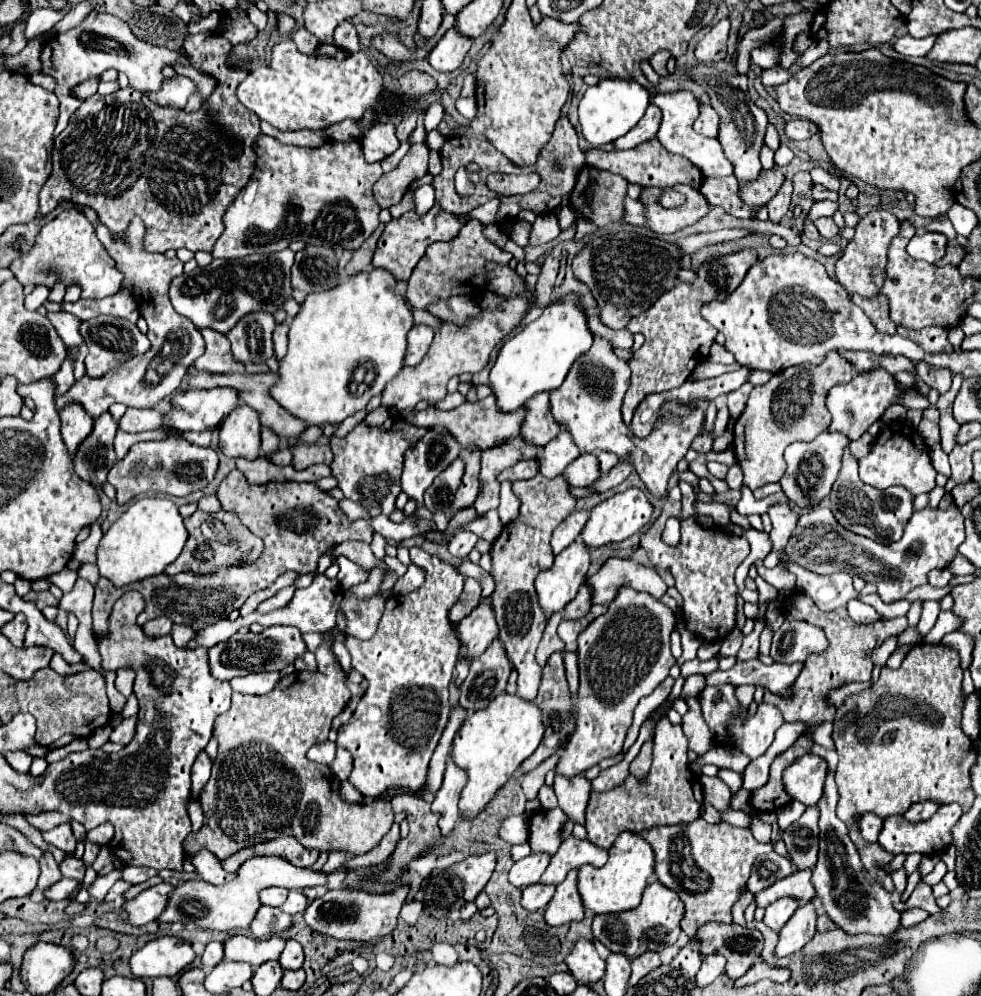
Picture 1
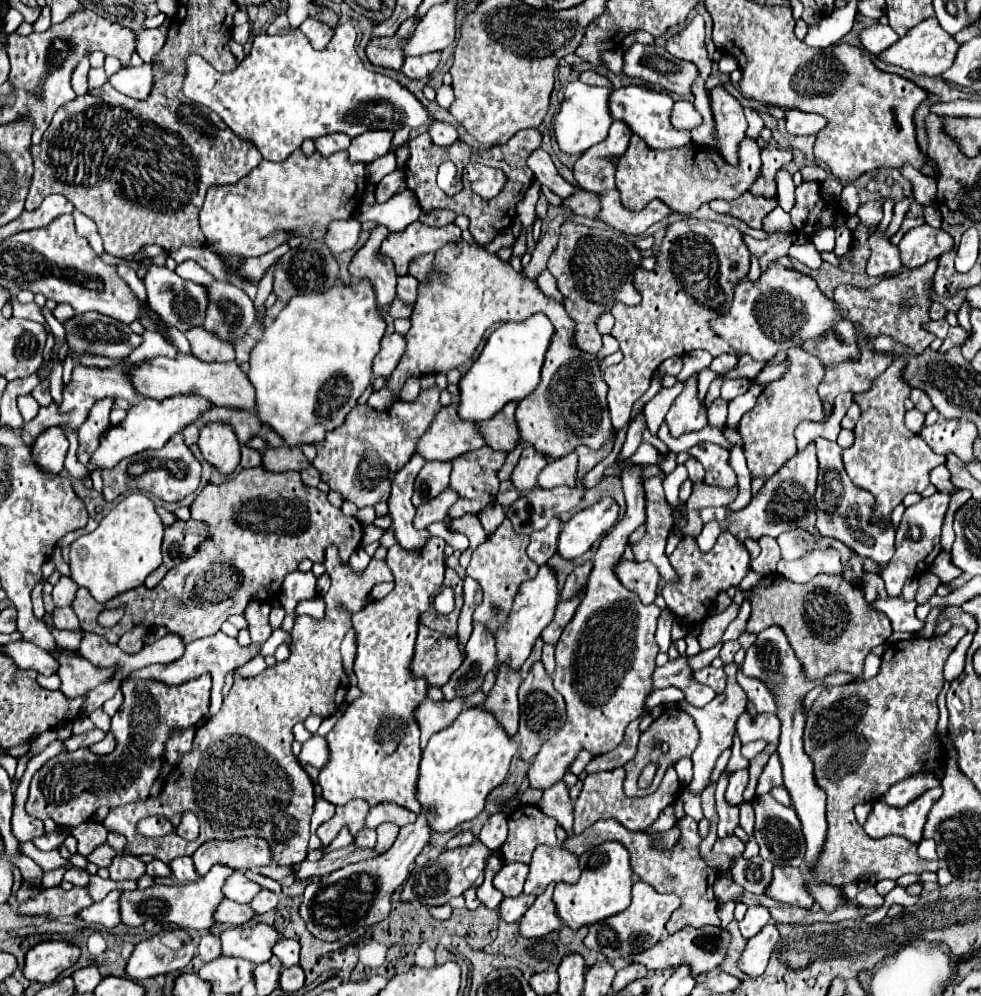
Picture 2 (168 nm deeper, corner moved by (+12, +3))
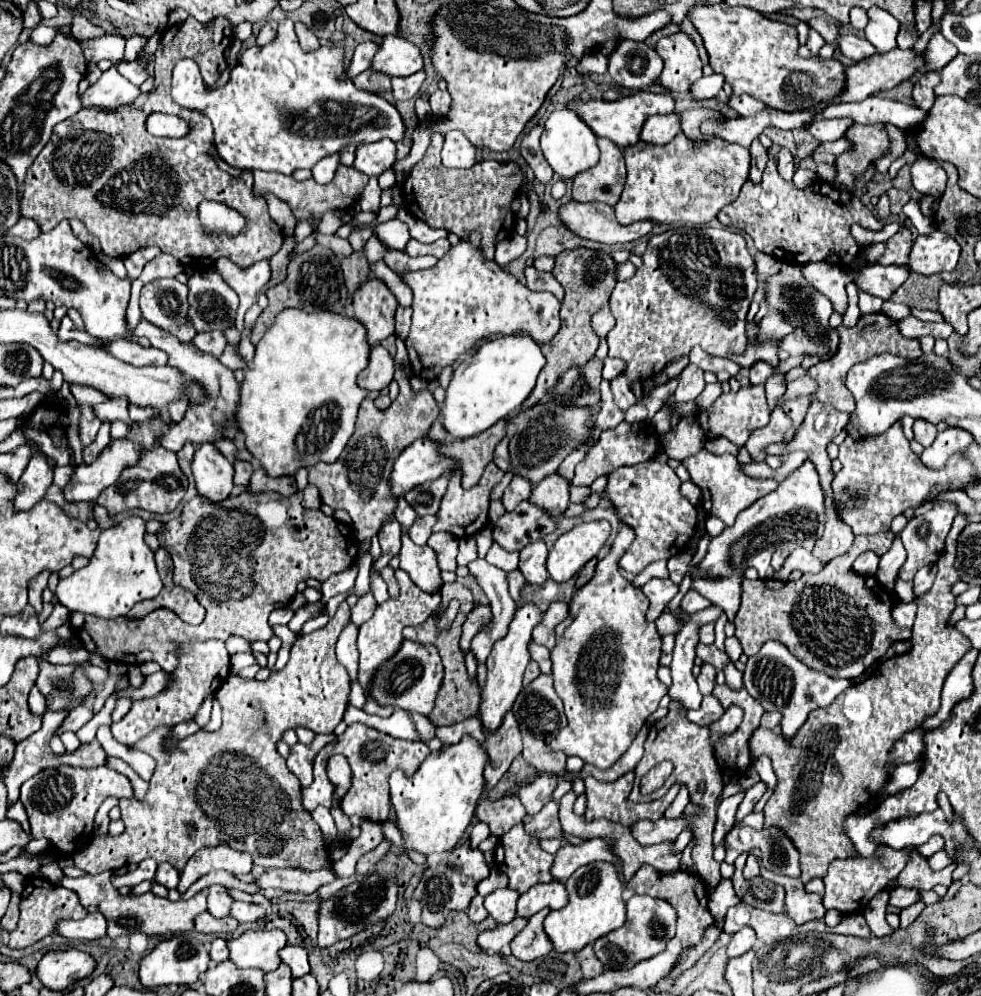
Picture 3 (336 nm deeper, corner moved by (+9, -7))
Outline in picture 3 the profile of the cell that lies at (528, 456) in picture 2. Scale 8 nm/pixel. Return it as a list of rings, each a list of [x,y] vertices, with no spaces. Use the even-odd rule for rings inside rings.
[[[515,474],[513,480],[511,480],[511,484],[507,486],[503,498],[501,498],[503,508],[505,508],[507,512],[511,512],[519,502],[523,502],[525,498],[529,498],[529,494],[531,494],[531,484],[529,484],[529,480],[525,480],[525,478],[521,478],[519,474]]]

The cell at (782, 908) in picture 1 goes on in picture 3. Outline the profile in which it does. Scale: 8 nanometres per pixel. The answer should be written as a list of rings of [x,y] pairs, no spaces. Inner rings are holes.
[[[743,928],[731,936],[731,940],[727,944],[727,956],[737,958],[737,956],[745,954],[747,950],[751,950],[755,946],[755,942],[757,942],[757,938],[755,938],[753,928]]]

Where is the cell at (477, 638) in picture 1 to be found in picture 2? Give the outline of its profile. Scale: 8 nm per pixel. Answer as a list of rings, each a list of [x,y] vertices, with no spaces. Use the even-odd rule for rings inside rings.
[[[426,626],[418,628],[416,652],[412,662],[414,676],[424,676],[430,686],[444,686],[452,672],[462,664],[464,654],[454,636],[440,636]]]

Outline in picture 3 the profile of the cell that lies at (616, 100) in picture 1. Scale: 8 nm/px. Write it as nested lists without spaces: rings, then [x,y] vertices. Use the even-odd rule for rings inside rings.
[[[559,110],[551,112],[543,126],[541,134],[541,152],[547,160],[547,164],[553,168],[553,172],[563,178],[575,178],[579,172],[589,170],[599,162],[599,148],[597,148],[597,136],[591,132],[591,128],[571,110]]]

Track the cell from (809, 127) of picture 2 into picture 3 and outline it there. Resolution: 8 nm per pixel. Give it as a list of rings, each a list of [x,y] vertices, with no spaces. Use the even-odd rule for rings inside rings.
[[[835,118],[835,120],[819,120],[809,126],[811,136],[815,136],[819,142],[833,142],[845,136],[845,130],[853,126],[851,118]]]

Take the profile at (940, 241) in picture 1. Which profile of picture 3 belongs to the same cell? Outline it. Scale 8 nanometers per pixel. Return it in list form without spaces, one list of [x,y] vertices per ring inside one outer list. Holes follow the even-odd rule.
[[[935,230],[931,234],[917,236],[909,254],[909,268],[913,272],[931,276],[955,270],[957,260],[959,260],[959,244],[941,230]]]

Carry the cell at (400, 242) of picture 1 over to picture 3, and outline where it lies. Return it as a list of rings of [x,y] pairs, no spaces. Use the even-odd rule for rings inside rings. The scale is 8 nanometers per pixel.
[[[377,278],[367,280],[353,294],[353,318],[367,330],[369,346],[377,346],[395,332],[395,308],[397,300],[391,290]]]

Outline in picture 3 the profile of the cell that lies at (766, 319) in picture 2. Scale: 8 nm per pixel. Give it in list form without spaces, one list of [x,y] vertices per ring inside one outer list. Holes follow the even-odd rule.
[[[771,310],[757,326],[757,340],[777,344],[777,340],[781,340],[783,336],[787,336],[791,332],[793,332],[793,328],[787,324],[787,320],[777,310]]]

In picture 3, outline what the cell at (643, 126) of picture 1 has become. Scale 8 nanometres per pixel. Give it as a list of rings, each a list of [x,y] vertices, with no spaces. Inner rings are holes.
[[[599,138],[597,146],[601,150],[599,162],[575,176],[571,196],[575,202],[603,202],[615,206],[625,184],[623,152],[607,138]]]

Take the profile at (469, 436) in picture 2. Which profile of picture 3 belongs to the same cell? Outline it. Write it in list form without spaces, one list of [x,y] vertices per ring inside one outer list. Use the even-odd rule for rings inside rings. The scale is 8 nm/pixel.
[[[423,436],[399,454],[389,474],[389,488],[393,498],[399,500],[421,482],[429,482],[451,470],[453,460],[443,458],[437,448],[439,444]]]

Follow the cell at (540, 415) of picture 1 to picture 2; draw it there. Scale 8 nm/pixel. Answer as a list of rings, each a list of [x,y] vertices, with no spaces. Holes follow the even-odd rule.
[[[506,404],[506,408],[502,408],[502,412],[496,412],[490,420],[486,420],[486,424],[478,424],[490,448],[512,452],[520,444],[518,426],[514,418],[516,406],[518,404]]]

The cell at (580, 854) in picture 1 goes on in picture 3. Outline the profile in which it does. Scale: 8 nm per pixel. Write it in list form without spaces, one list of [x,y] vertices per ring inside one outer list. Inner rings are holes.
[[[549,882],[549,884],[539,884],[533,886],[529,892],[525,892],[519,902],[517,902],[517,916],[521,918],[531,918],[543,908],[549,910],[561,910],[569,902],[567,890],[563,882]]]

